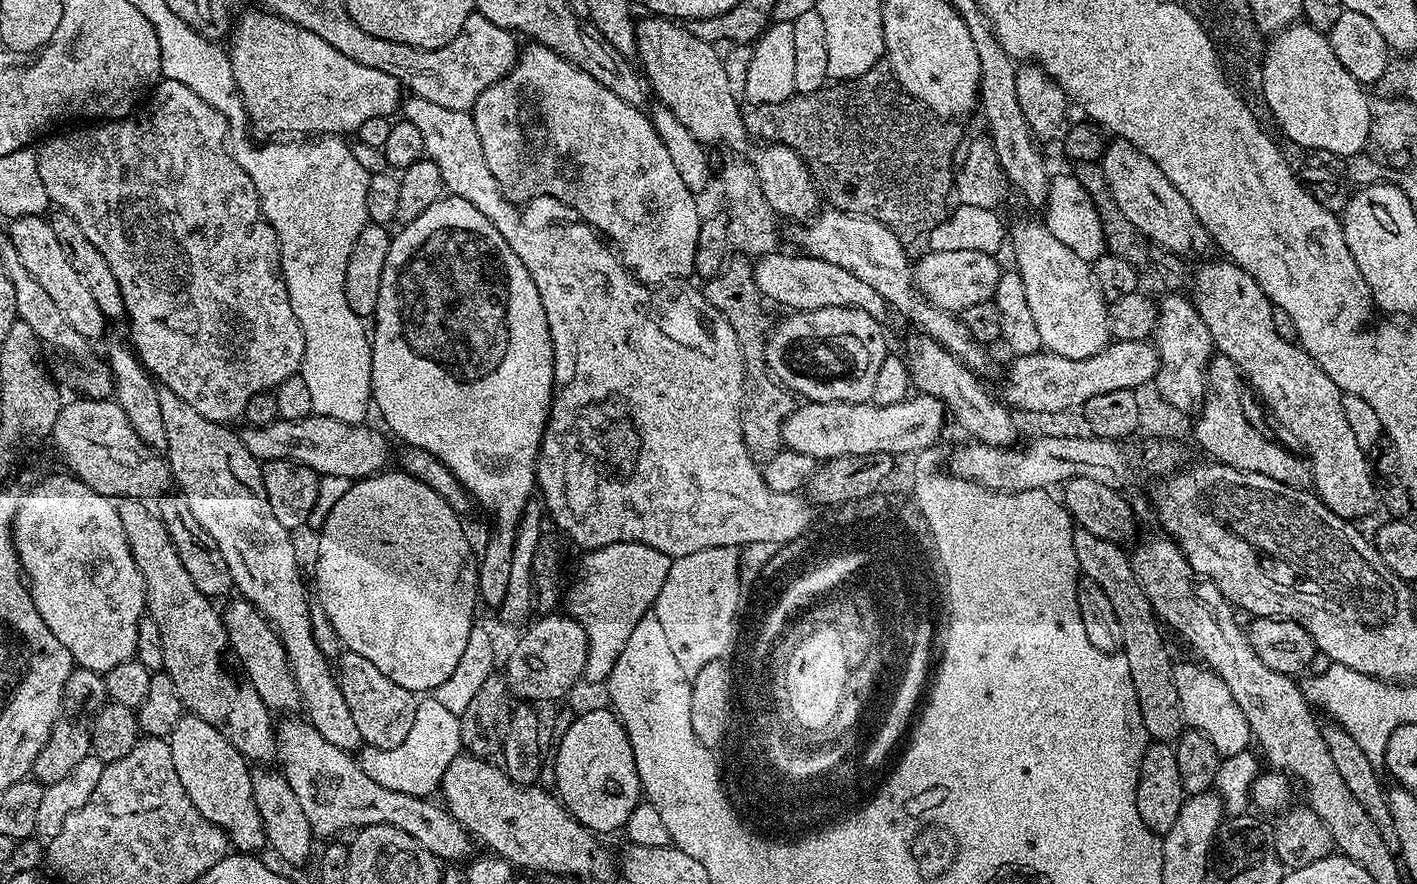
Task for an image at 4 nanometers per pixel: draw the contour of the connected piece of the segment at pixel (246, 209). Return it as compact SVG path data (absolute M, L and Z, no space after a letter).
M161 79L152 89L147 104L148 108L141 107L135 114L125 116L122 120L96 122L91 126L84 126L88 128L49 135L39 145L41 148L38 148L38 178L42 178L42 186L46 186L49 201L59 211L70 214L70 218L78 222L82 234L86 234L86 238L90 238L90 242L98 246L98 254L106 258L106 266L110 266L111 273L118 280L127 323L132 323L131 347L149 376L178 394L178 398L182 398L186 406L194 406L194 410L198 410L202 418L227 425L232 422L228 420L239 421L243 417L254 394L272 392L282 382L286 382L286 378L299 373L300 364L304 360L302 326L298 326L298 318L294 318L284 275L280 273L280 243L276 231L260 209L260 199L254 190L254 182L250 182L250 174L246 174L246 170L242 170L242 166L234 162L228 150L227 120L222 114L218 114L214 106L202 102L202 98L198 98L198 94L190 90L190 86L182 86L182 82L173 80Z

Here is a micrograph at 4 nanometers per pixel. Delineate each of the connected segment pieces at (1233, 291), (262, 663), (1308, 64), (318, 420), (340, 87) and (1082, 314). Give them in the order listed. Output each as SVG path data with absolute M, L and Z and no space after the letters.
M1227 258L1208 260L1200 269L1190 276L1190 299L1198 310L1202 322L1206 322L1206 330L1210 330L1210 338L1215 351L1221 356L1230 358L1239 368L1241 377L1252 383L1252 388L1264 399L1264 404L1276 415L1276 420L1304 447L1303 455L1312 469L1312 488L1321 502L1343 520L1359 521L1359 516L1367 512L1377 511L1378 501L1372 475L1368 469L1368 457L1365 449L1358 446L1354 438L1354 430L1350 430L1350 422L1346 422L1344 396L1340 388L1330 382L1330 378L1310 358L1310 354L1296 344L1278 338L1274 330L1274 322L1270 318L1273 305L1266 294L1242 270Z
M232 598L223 605L222 615L226 634L228 635L228 647L231 655L240 659L244 667L243 675L248 683L258 690L258 698L266 702L266 706L273 713L292 714L301 707L300 691L296 685L296 679L292 673L290 662L286 658L286 650L280 641L280 635L269 626L268 621L249 600L243 598Z
M1306 22L1294 23L1275 33L1267 41L1262 53L1259 74L1259 87L1264 101L1270 106L1275 127L1280 132L1287 129L1295 137L1294 140L1300 140L1301 144L1312 144L1318 151L1329 151L1340 157L1359 157L1369 147L1372 104L1364 93L1367 92L1365 85L1357 82L1346 70L1346 66L1338 62L1325 33L1314 30Z
M315 414L301 420L282 420L277 418L264 428L245 427L245 432L239 433L240 441L250 450L250 454L258 461L289 460L298 462L302 466L310 466L316 475L341 475L353 482L364 479L365 476L374 476L377 472L385 471L388 460L389 437L383 431L376 428L367 428L367 423L351 424L350 422L338 422L338 418L326 418Z
M260 6L242 12L235 17L230 33L232 45L227 45L226 51L232 61L234 82L244 100L251 127L261 127L266 131L334 128L341 134L355 134L362 122L383 116L392 118L401 111L402 85L398 78L390 78L390 74L382 74L382 70L374 70L371 66L362 66L362 62L354 62L354 58L346 58L346 54L334 50L330 42L322 42L318 34L310 34L310 30L275 12Z
M1020 220L1010 228L1010 248L1016 255L1015 271L1020 273L1022 282L1026 286L1026 302L1038 326L1038 334L1042 338L1042 345L1047 351L1062 354L1062 358L1090 358L1098 354L1110 343L1112 331L1108 325L1108 304L1104 295L1098 290L1096 279L1092 277L1092 264L1078 258L1074 250L1062 246L1054 234L1050 234L1047 224L1036 220Z

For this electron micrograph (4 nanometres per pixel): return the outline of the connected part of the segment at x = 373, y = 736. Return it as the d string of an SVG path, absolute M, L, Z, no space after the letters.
M344 650L339 653L338 679L342 698L346 698L346 706L350 706L350 714L358 726L361 741L369 748L390 750L394 746L402 746L406 734L410 734L410 726L414 726L414 714L418 703L417 693L398 686L398 682L390 682L378 666L373 666L362 654Z

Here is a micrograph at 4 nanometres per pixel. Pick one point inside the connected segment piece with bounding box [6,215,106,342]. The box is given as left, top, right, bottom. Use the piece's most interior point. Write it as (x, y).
(33, 238)

